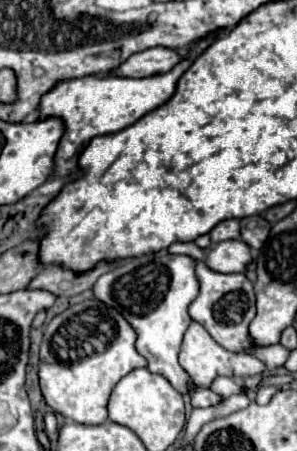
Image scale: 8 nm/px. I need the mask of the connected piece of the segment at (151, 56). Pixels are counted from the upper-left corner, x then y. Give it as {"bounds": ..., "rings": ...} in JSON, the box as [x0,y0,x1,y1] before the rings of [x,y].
{"bounds":[114,46,184,78],"rings":[[[158,46],[158,48],[150,48],[130,56],[130,60],[126,60],[126,64],[122,64],[114,74],[130,76],[130,78],[156,76],[156,74],[170,72],[182,58],[184,56],[178,50]]]}

